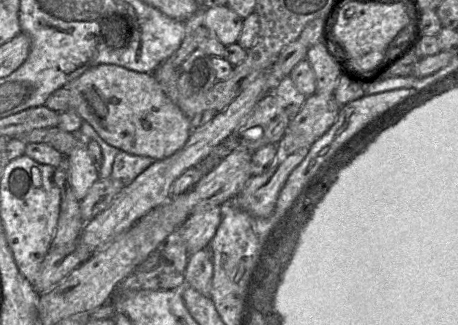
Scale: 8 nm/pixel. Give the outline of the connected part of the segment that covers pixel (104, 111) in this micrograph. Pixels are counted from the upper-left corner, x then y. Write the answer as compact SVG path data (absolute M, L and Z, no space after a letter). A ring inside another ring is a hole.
M100 64L89 68L64 87L70 92L74 111L83 121L87 121L104 141L124 152L161 160L180 150L192 132L190 119L166 96L152 73Z

